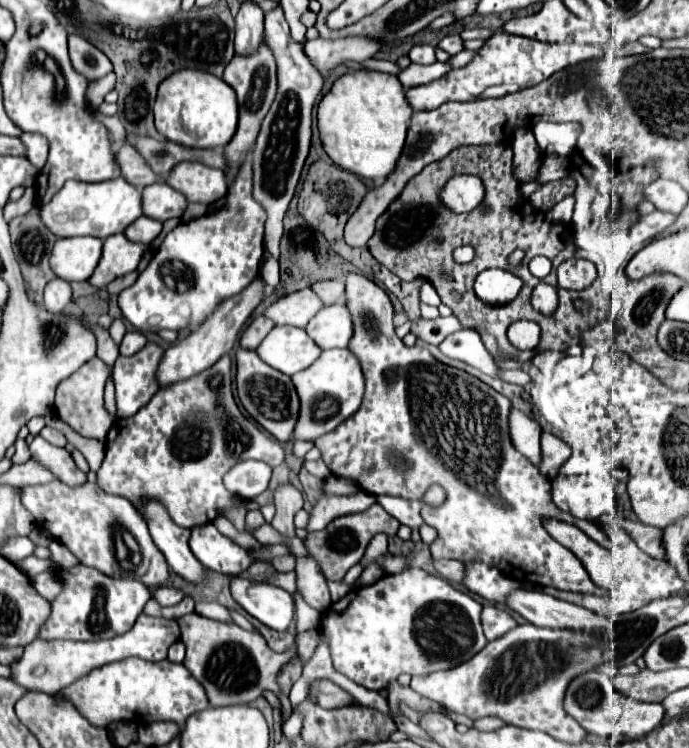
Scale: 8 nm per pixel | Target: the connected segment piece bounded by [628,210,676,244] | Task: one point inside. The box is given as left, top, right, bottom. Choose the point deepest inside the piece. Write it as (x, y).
(649, 226)

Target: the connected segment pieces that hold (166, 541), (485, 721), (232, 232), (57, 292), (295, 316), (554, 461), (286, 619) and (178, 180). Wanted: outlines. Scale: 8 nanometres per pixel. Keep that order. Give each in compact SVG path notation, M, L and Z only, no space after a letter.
M150 500L144 502L144 510L148 516L148 528L154 538L154 544L166 556L170 570L184 578L190 584L200 584L206 580L206 568L196 560L188 546L190 530L176 526L160 502Z
M480 718L480 720L474 722L472 728L482 730L482 732L488 732L488 730L498 730L498 728L502 728L502 726L504 726L504 722L502 722L500 718Z
M248 158L242 164L232 188L228 190L226 206L198 220L178 224L164 238L158 252L146 266L146 270L140 272L138 280L130 288L120 292L118 304L120 304L124 318L142 332L158 332L160 328L194 330L198 324L202 324L202 320L210 316L210 312L214 312L220 300L236 296L258 276L260 260L264 254L264 222L266 222L266 212L252 198L252 162Z
M54 278L44 288L44 308L50 312L62 312L72 300L70 284L62 278Z
M304 288L278 298L264 310L264 316L274 320L274 324L278 326L290 324L304 328L304 324L310 322L310 316L314 316L314 312L318 312L322 306L324 304L320 302L320 298L310 288Z
M544 432L542 434L542 464L538 466L538 470L546 478L552 480L554 476L558 476L560 466L570 458L570 454L572 454L572 450L562 438L558 438L550 432Z
M230 576L232 598L256 620L272 630L284 632L294 616L294 600L284 588L256 582L240 576Z
M180 162L176 164L166 184L186 196L188 202L212 204L226 196L226 176L218 168L210 168L200 162Z

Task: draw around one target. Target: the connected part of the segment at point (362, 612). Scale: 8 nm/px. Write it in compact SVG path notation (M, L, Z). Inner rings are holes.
M406 568L398 574L386 574L372 586L352 588L342 600L334 602L322 618L324 634L330 644L334 668L368 690L382 690L400 674L430 674L448 670L480 652L488 640L480 624L482 604L466 592L454 588L442 576L434 576L422 568Z

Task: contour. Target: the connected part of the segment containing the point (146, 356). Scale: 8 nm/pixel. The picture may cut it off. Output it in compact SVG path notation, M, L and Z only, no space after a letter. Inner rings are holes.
M148 342L140 352L132 356L118 356L114 362L114 386L118 416L130 418L158 392L158 364L164 348Z

